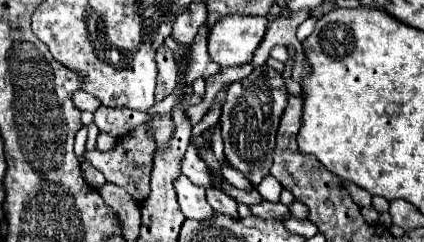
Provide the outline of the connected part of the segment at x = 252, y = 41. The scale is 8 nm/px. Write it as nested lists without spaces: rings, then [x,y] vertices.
[[[225,17],[209,37],[209,55],[221,67],[239,67],[251,63],[255,49],[267,31],[267,17]]]

